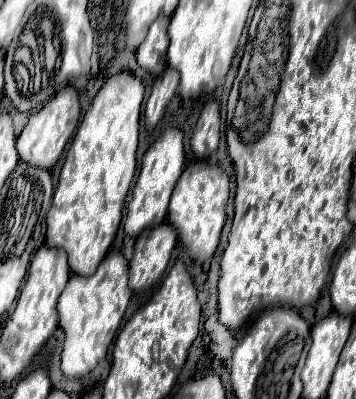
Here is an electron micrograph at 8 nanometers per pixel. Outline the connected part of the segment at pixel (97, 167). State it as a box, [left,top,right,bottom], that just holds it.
[47,72,145,274]

